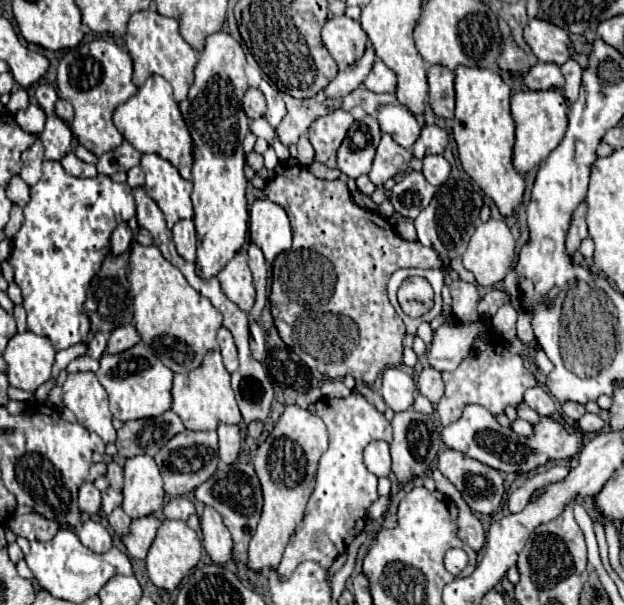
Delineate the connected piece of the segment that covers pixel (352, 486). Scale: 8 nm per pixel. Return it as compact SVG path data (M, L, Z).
M351 394L347 398L321 398L309 406L315 414L323 418L329 430L329 450L321 456L319 468L315 474L315 502L307 504L303 522L295 528L283 560L277 566L283 578L291 576L297 564L305 560L315 560L323 568L329 568L331 562L345 550L355 534L365 528L363 518L367 508L377 500L377 476L371 474L363 464L363 448L373 440L391 440L391 422L375 410L361 394Z

